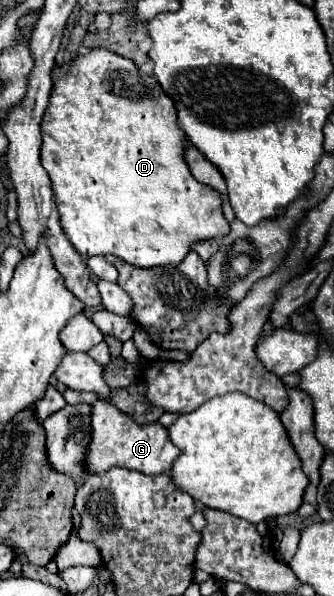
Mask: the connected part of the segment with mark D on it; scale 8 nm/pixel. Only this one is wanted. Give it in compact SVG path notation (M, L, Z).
M90 49L86 55L74 57L70 63L54 65L52 71L52 93L50 93L50 105L42 119L42 147L40 147L40 161L46 173L52 181L52 191L56 199L56 211L60 217L60 227L68 241L74 245L74 249L80 255L92 257L92 255L114 255L122 261L136 265L136 267L158 267L158 265L176 265L180 263L188 251L190 245L202 239L220 239L224 233L228 233L228 221L222 215L222 199L220 193L214 189L208 189L206 185L200 185L192 173L188 173L188 165L184 165L184 145L186 135L176 125L176 107L172 105L172 99L164 95L158 81L152 75L144 75L130 59L120 57L116 53L110 53L108 49Z

